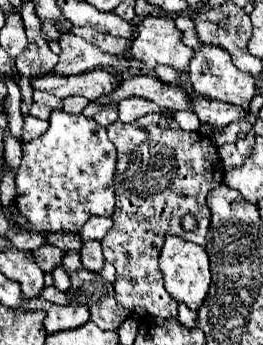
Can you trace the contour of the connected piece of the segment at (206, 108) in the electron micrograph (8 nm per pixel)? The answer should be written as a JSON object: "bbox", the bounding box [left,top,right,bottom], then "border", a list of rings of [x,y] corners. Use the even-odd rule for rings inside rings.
{"bbox":[191,96,245,128],"border":[[[191,96],[191,110],[199,116],[201,124],[209,124],[213,128],[225,128],[227,124],[245,118],[245,112],[233,104],[207,100],[203,96]]]}

